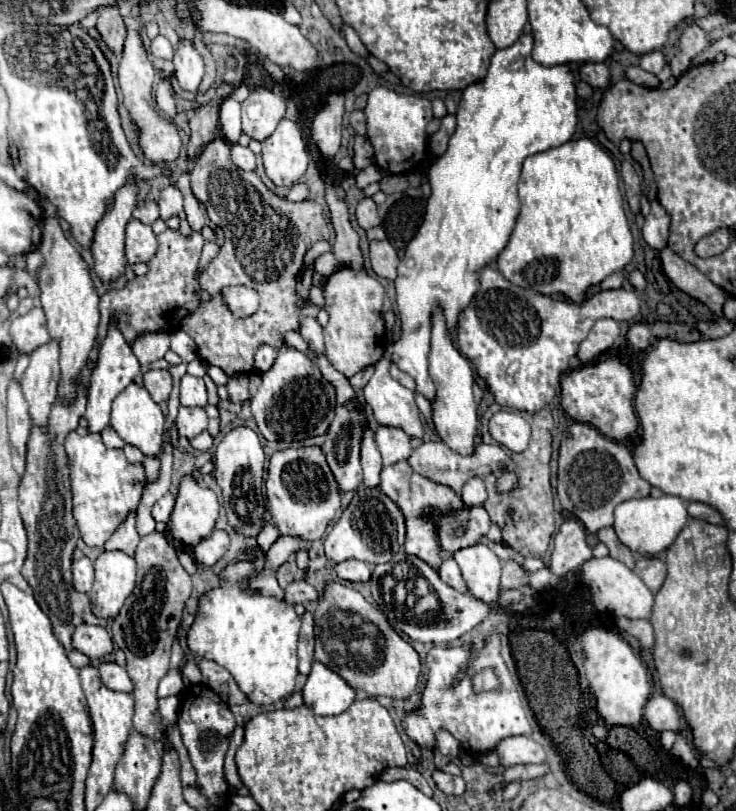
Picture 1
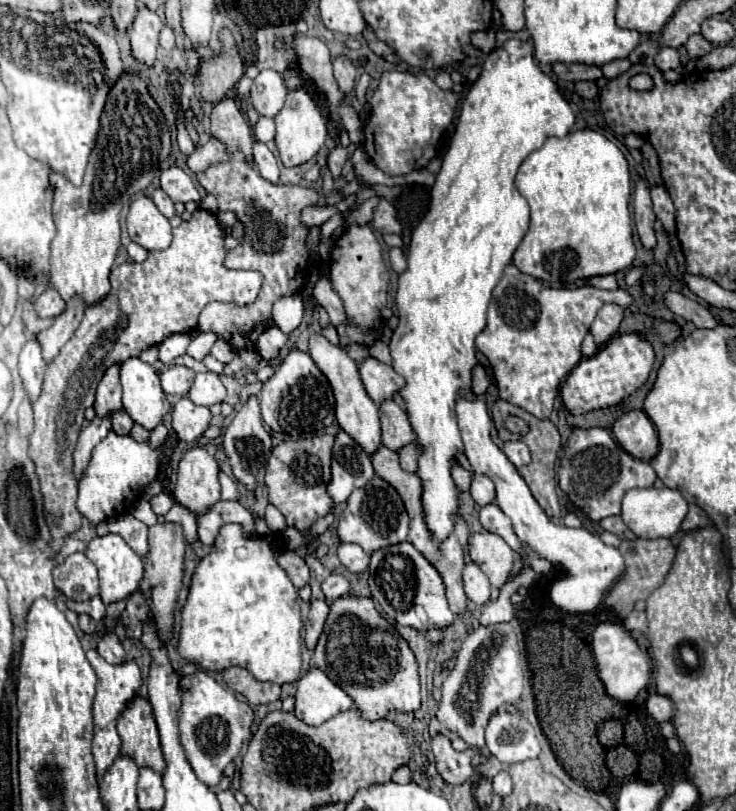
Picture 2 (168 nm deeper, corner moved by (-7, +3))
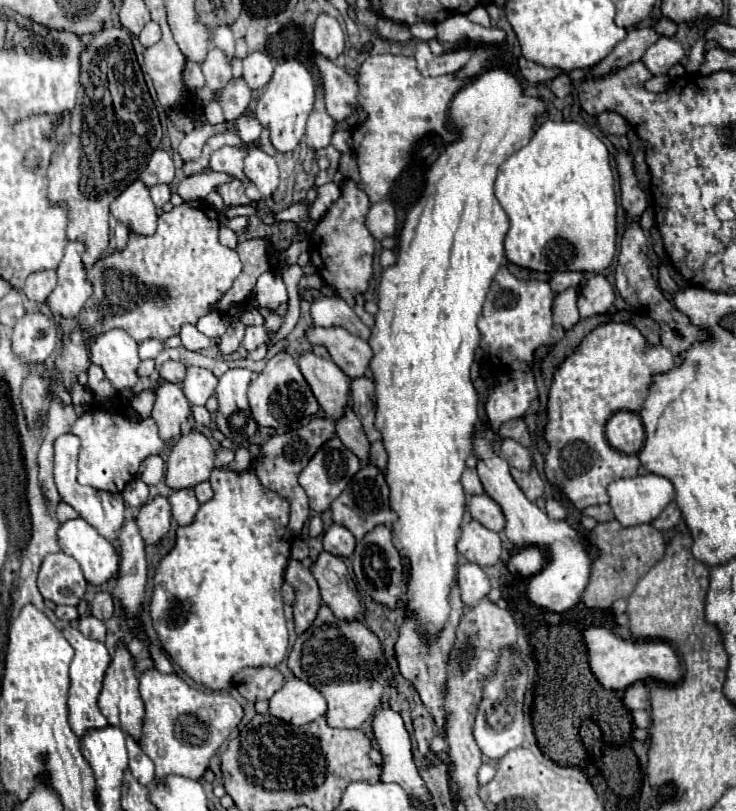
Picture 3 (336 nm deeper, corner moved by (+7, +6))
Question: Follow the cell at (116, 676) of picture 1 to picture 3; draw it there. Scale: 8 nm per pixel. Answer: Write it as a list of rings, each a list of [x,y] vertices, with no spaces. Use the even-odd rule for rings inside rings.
[[[94,616],[80,618],[78,630],[80,630],[84,636],[94,638],[94,640],[100,640],[100,642],[104,642],[104,638],[106,638],[106,628],[104,628],[102,620],[98,620],[98,618],[94,618]]]

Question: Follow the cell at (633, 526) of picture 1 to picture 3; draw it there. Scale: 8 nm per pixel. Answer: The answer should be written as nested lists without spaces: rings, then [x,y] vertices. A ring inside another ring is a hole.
[[[644,474],[644,476],[632,476],[632,478],[620,478],[614,480],[608,486],[608,494],[610,494],[610,508],[616,516],[616,520],[622,526],[638,526],[638,524],[650,524],[674,498],[674,486],[668,478],[658,476],[658,474]]]

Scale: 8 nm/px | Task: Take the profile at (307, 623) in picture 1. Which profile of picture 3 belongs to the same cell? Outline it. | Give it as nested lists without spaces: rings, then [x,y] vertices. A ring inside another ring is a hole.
[[[290,560],[286,568],[286,582],[294,586],[296,598],[294,598],[294,622],[296,622],[296,634],[302,634],[316,618],[322,598],[318,592],[318,584],[308,568],[304,568],[298,560]]]

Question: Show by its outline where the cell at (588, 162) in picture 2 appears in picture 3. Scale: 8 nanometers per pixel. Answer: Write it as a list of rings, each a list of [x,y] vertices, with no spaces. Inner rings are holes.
[[[542,122],[530,142],[502,162],[496,198],[508,214],[506,258],[536,272],[602,272],[616,252],[616,194],[604,142],[580,122]]]

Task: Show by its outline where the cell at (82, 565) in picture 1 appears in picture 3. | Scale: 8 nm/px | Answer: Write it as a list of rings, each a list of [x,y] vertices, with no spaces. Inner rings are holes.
[[[56,552],[44,558],[38,574],[38,588],[40,594],[54,604],[78,606],[86,592],[86,578],[72,556]]]

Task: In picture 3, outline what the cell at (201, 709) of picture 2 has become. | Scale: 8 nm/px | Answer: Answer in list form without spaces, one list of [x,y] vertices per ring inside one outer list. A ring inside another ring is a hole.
[[[156,668],[140,672],[140,696],[146,712],[140,748],[156,764],[156,778],[178,774],[198,780],[208,760],[242,720],[242,706],[230,694],[196,690],[178,674],[162,674]]]

